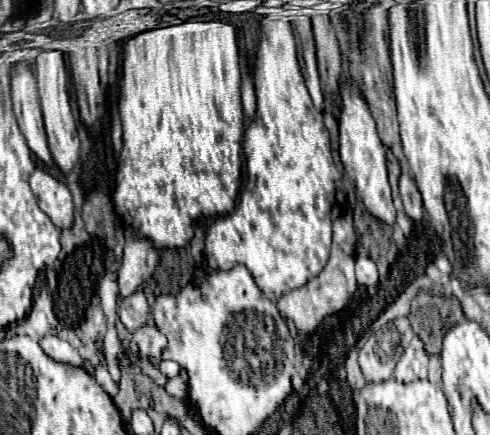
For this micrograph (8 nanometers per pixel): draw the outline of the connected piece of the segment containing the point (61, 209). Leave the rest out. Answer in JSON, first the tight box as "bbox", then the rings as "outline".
{"bbox":[29,168,73,228],"outline":[[[35,168],[29,176],[29,186],[39,208],[51,218],[57,228],[71,228],[73,224],[73,197],[69,188],[57,182],[49,172]]]}

